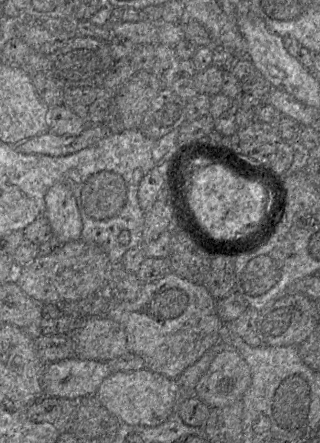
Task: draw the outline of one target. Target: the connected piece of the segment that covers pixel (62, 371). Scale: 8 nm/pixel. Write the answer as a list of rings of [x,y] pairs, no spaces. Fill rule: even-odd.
[[[72,356],[45,365],[43,396],[78,401],[94,396],[102,381],[111,374],[106,362]]]

